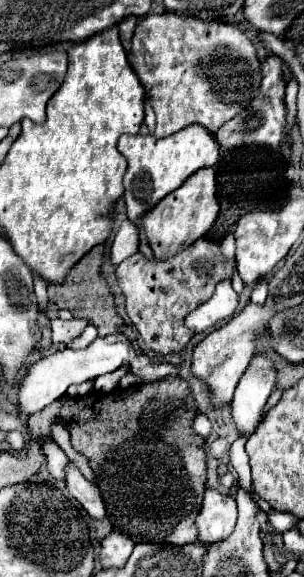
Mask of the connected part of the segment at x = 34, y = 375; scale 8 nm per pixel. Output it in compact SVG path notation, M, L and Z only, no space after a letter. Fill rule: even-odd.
M110 334L104 338L96 338L88 348L84 350L62 350L50 356L44 356L42 360L38 360L34 366L28 368L28 374L24 376L22 384L20 384L20 406L22 406L22 414L30 416L34 412L40 412L42 408L46 408L48 404L56 402L58 398L62 398L68 390L68 386L72 384L82 384L86 380L94 380L100 374L108 374L114 372L122 366L128 366L128 370L138 378L140 384L150 384L150 382L160 382L168 376L180 376L178 370L168 364L168 362L158 362L148 358L144 352L136 352L134 346L130 344L130 340L124 334Z

